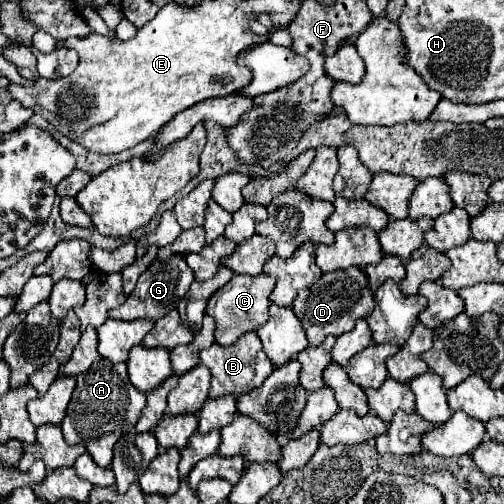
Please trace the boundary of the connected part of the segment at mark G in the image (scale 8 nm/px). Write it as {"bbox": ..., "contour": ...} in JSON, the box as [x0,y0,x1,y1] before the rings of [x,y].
{"bbox":[110,254,194,320],"contour":[[[172,254],[168,260],[160,262],[154,260],[152,266],[140,274],[134,292],[126,298],[126,302],[118,308],[110,310],[110,318],[114,320],[138,320],[138,318],[148,318],[148,320],[158,320],[164,314],[168,314],[170,310],[174,310],[178,306],[178,302],[182,300],[182,296],[188,292],[190,284],[194,282],[194,274],[192,270],[188,270],[188,264],[184,262],[184,256],[180,254]]]}

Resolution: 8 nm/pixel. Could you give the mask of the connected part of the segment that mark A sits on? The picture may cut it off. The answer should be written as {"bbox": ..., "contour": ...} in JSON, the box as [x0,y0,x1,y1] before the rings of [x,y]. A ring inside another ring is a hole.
{"bbox":[60,358,146,466],"contour":[[[100,358],[86,372],[76,376],[76,388],[60,428],[68,444],[84,442],[86,450],[96,460],[96,464],[108,466],[112,462],[114,444],[120,440],[122,434],[128,434],[136,426],[144,406],[146,394],[132,386],[126,374],[126,364],[114,364],[106,358]]]}

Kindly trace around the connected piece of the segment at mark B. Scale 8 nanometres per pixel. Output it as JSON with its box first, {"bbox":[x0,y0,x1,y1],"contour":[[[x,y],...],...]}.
{"bbox":[200,332,262,398],"contour":[[[246,332],[238,342],[230,346],[220,346],[212,344],[210,348],[200,352],[200,362],[210,368],[212,372],[212,384],[210,384],[210,398],[218,398],[224,394],[246,394],[248,390],[254,388],[252,378],[254,378],[254,366],[258,352],[262,352],[262,342],[256,332]]]}

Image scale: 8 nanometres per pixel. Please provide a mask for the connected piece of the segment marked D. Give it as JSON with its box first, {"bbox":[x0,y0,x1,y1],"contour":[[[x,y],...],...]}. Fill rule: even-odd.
{"bbox":[292,266,374,346],"contour":[[[352,266],[348,270],[324,272],[314,286],[298,292],[292,310],[300,318],[310,346],[320,346],[326,336],[340,336],[350,332],[358,318],[368,318],[372,306],[374,294],[368,286],[368,278],[360,268]]]}

